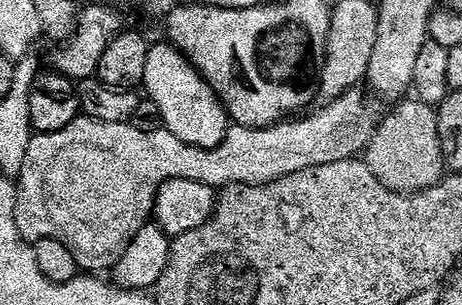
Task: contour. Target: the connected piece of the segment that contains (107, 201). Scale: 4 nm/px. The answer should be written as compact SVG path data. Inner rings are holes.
M361 89L345 91L329 101L326 107L319 108L310 119L301 118L305 117L275 123L271 127L230 126L225 140L215 148L199 148L185 144L166 129L140 131L139 128L133 127L132 122L108 123L84 117L71 121L67 129L59 129L46 135L34 134L27 149L27 161L23 161L23 169L16 184L19 233L30 241L63 241L63 245L71 249L82 272L109 273L119 261L119 257L127 253L127 245L135 241L135 233L139 233L139 229L143 229L145 224L153 219L157 190L167 181L199 181L214 189L224 189L235 183L270 183L279 177L315 165L356 159L373 139L375 118L373 119L373 111L369 108Z

